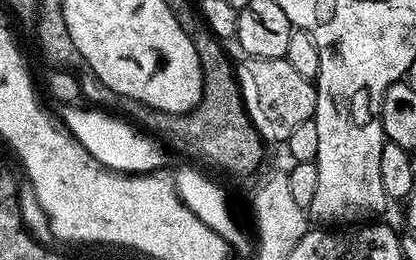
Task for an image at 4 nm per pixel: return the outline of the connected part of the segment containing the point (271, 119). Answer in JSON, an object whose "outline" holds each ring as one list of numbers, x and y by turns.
{"outline":[[245,56,243,60,236,65,236,82,240,84,240,94,254,127,265,142,287,142,294,127,315,118,316,86,313,78,301,75,283,57,262,59]]}

